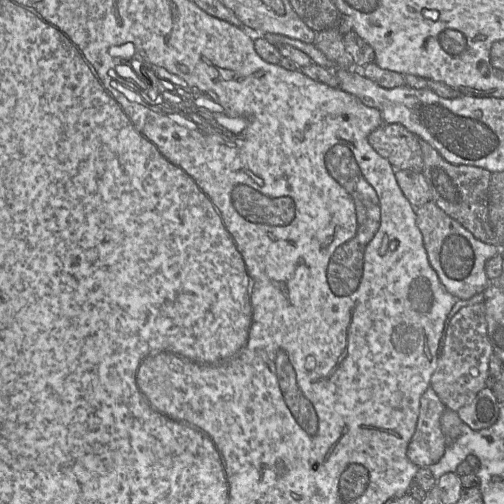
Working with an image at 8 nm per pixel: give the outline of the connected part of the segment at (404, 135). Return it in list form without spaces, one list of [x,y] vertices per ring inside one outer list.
[[[383,123],[368,136],[375,151],[386,158],[396,170],[423,170],[423,153],[418,136],[402,124]]]

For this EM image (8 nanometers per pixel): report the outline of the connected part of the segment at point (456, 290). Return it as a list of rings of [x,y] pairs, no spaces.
[[[433,200],[415,208],[415,212],[429,263],[445,289],[458,299],[469,299],[483,292],[490,283],[485,264],[503,247],[475,238],[463,225],[440,209]]]

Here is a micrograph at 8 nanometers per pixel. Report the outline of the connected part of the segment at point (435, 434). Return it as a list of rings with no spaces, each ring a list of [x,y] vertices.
[[[429,386],[420,398],[416,429],[407,448],[407,457],[418,467],[437,463],[446,450],[441,429],[441,417],[445,409],[446,406]]]

